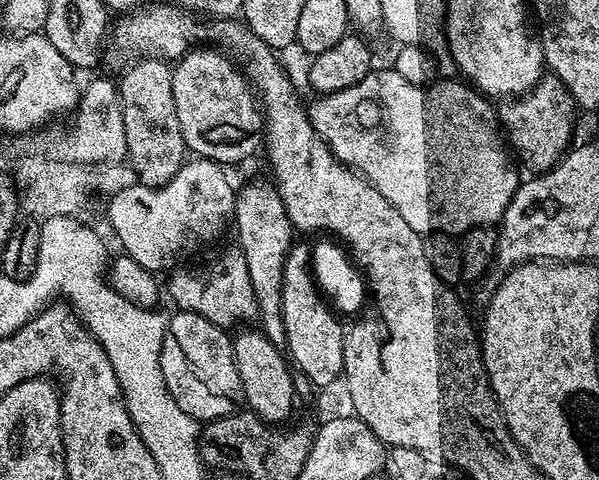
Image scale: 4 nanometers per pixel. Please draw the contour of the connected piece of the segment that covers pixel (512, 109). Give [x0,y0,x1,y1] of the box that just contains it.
[495,76,578,172]

